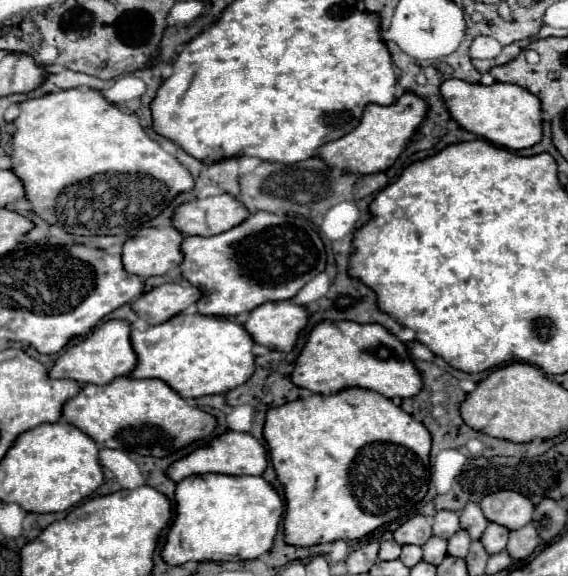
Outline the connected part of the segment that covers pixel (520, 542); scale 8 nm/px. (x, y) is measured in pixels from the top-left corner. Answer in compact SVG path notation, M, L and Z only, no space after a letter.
M526 524L526 526L510 532L510 540L508 540L506 550L510 552L512 558L524 560L536 550L538 542L540 542L540 538L538 538L538 532L536 532L534 524Z

